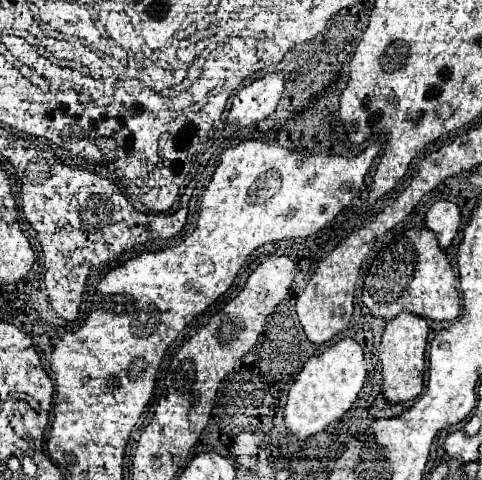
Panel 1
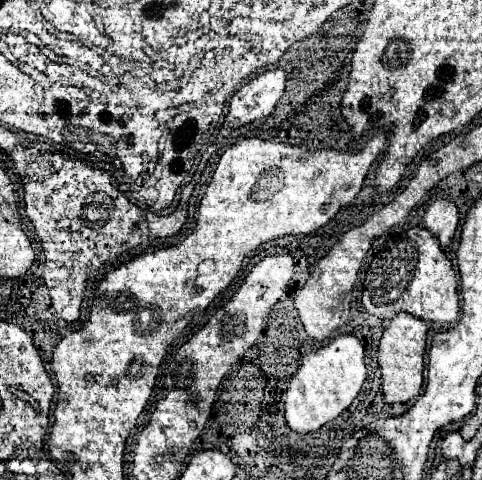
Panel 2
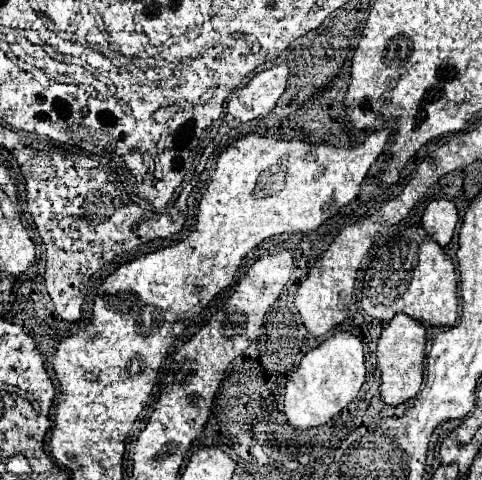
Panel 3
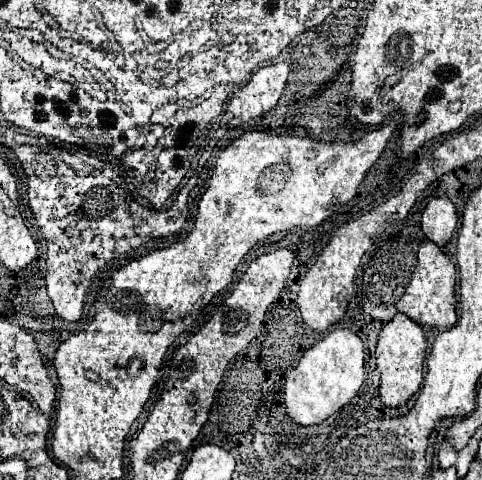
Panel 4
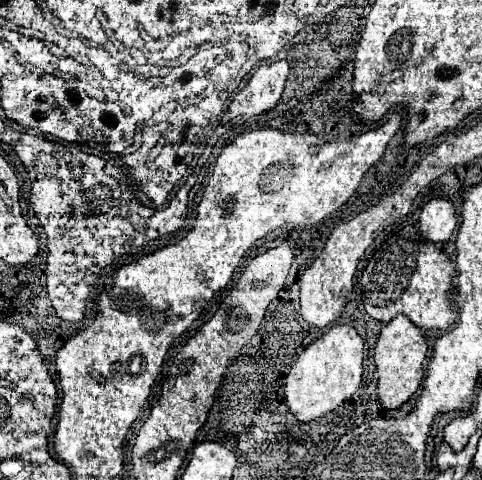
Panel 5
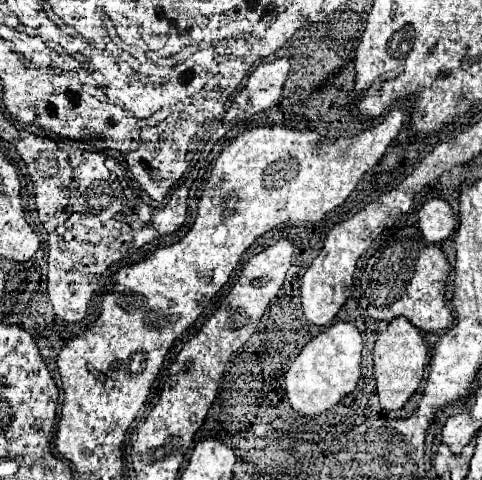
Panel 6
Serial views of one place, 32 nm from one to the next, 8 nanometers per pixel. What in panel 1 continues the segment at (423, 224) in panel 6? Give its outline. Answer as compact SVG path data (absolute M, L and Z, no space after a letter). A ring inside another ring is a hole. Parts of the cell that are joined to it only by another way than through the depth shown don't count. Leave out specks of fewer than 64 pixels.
M438 200L426 212L424 224L436 234L442 248L448 248L460 228L460 208L448 200Z

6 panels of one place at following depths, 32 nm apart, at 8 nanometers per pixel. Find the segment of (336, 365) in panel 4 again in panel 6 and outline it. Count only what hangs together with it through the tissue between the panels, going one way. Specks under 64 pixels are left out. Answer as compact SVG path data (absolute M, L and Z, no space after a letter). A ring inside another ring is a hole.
M344 320L324 328L318 336L306 342L284 375L284 390L292 410L300 416L316 416L338 404L338 396L344 396L356 388L360 378L360 352L362 336L352 322Z

